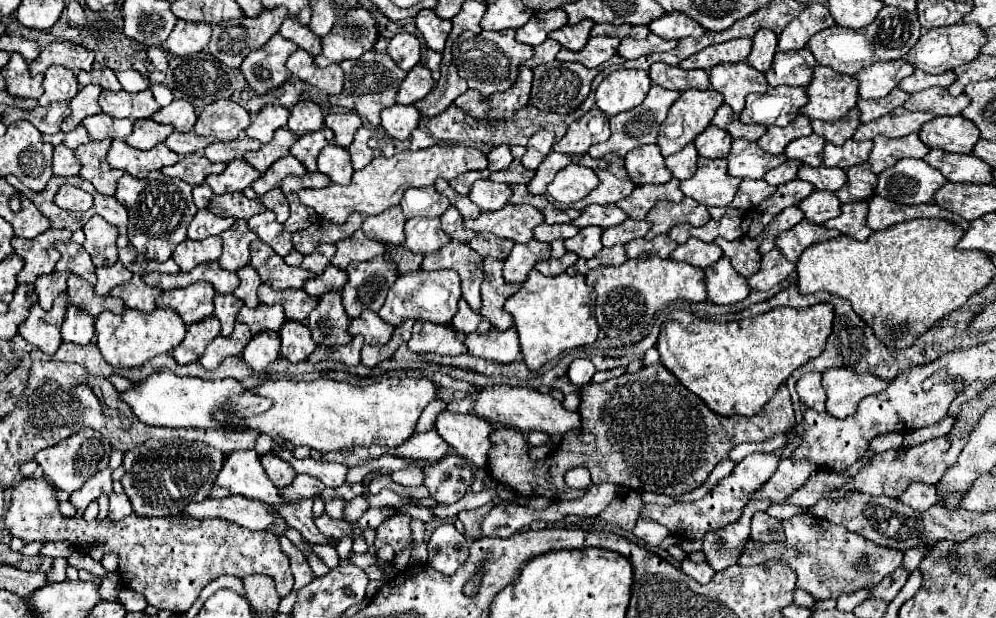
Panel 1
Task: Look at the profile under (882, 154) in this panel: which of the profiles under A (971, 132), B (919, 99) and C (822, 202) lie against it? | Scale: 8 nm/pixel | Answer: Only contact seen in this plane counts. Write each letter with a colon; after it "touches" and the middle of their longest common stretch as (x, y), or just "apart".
A: touches (923, 141)
B: apart
C: apart

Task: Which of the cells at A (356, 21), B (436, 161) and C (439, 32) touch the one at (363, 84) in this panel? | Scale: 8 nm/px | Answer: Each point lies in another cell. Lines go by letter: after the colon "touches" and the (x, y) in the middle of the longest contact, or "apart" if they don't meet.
A: touches (356, 58)
B: apart
C: apart

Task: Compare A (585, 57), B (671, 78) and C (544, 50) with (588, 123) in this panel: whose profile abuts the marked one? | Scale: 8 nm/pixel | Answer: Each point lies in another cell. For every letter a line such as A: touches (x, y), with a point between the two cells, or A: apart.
A: apart
B: apart
C: apart

